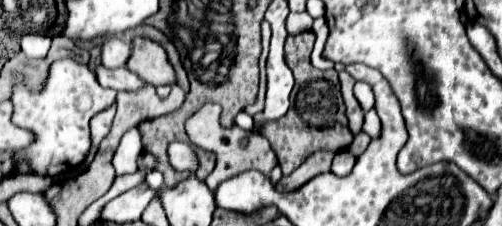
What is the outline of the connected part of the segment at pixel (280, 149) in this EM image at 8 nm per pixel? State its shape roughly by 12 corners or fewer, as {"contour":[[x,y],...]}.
{"contour":[[315,34],[285,40],[289,112],[265,122],[283,174],[315,150],[343,150],[337,72],[311,66]]}

